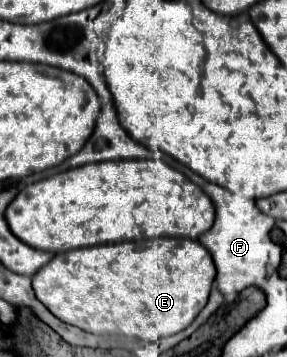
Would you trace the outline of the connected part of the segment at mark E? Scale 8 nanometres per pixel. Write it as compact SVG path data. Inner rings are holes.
M157 237L157 239L141 239L139 243L135 241L125 241L125 243L109 243L109 245L93 245L93 247L81 247L81 249L73 249L73 251L65 251L65 253L57 253L45 267L41 267L41 271L37 271L33 275L33 289L35 289L35 297L61 321L67 321L69 325L77 325L79 329L87 331L87 333L99 333L99 335L125 335L125 337L137 337L143 341L159 341L161 337L169 337L175 335L183 329L187 329L193 319L197 317L197 313L207 305L209 293L211 293L211 285L215 279L215 265L211 259L211 253L193 239L183 239L183 237Z

